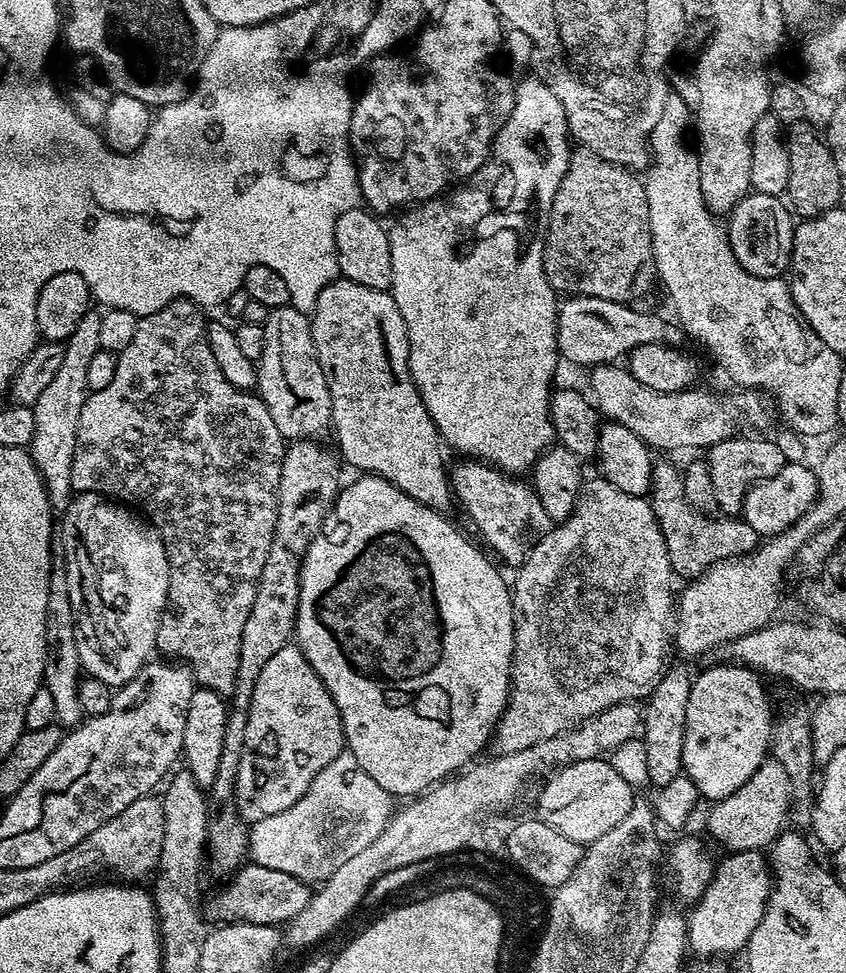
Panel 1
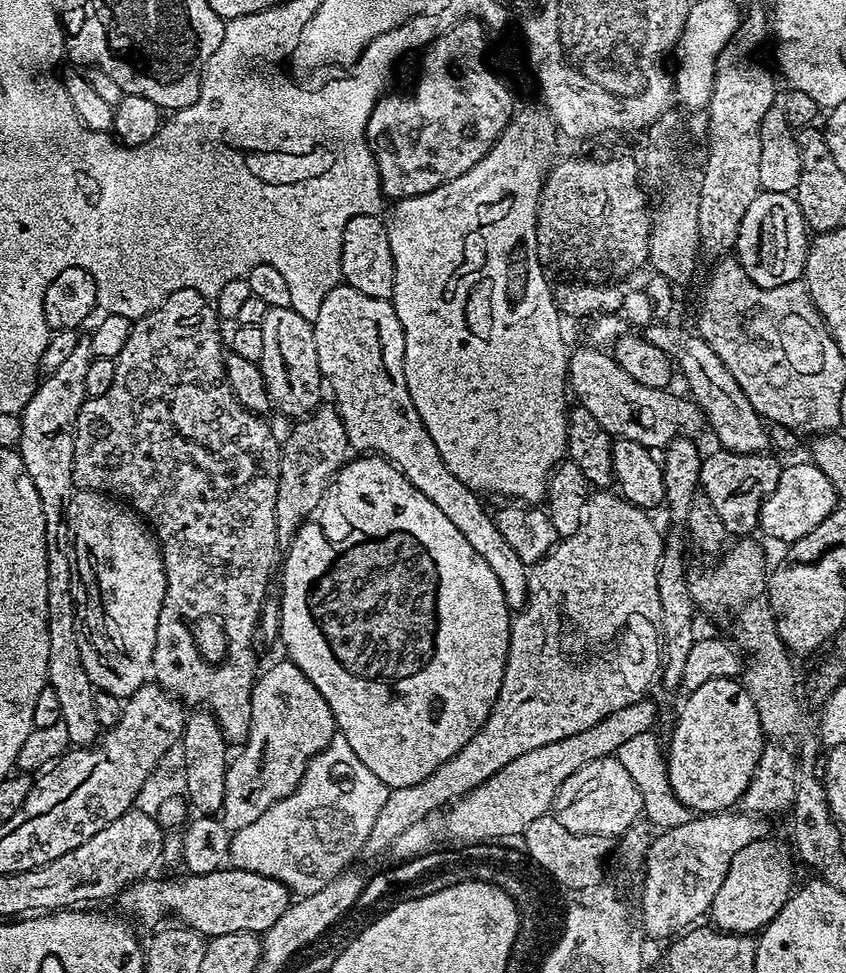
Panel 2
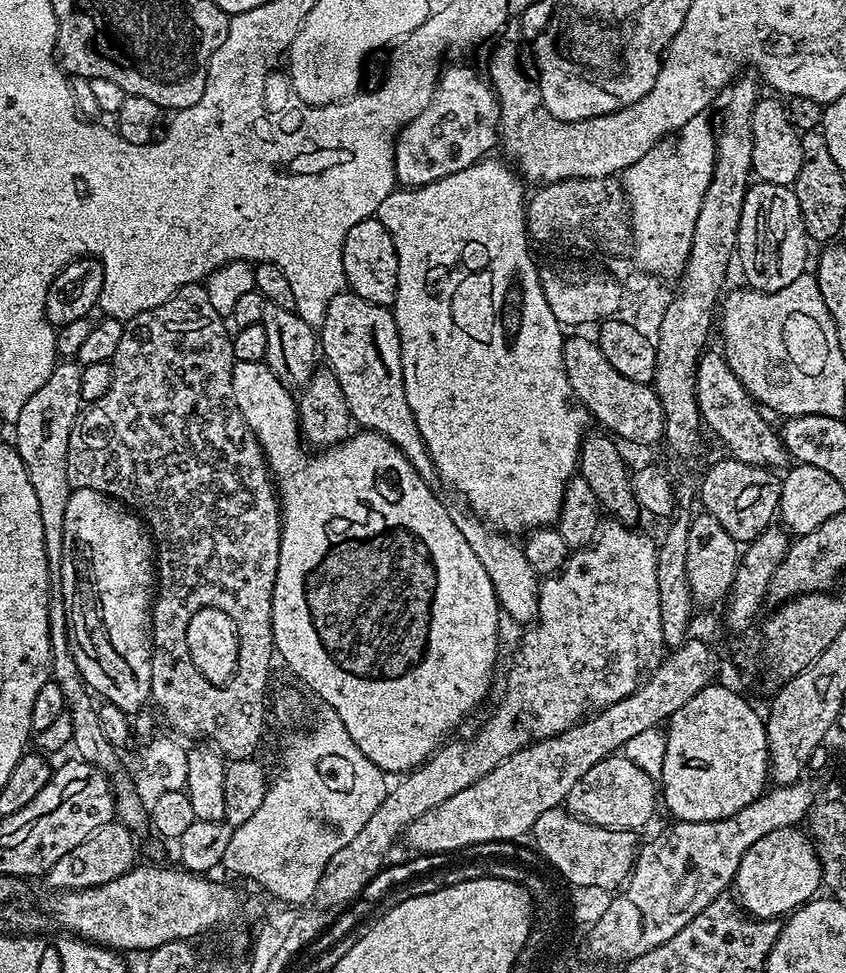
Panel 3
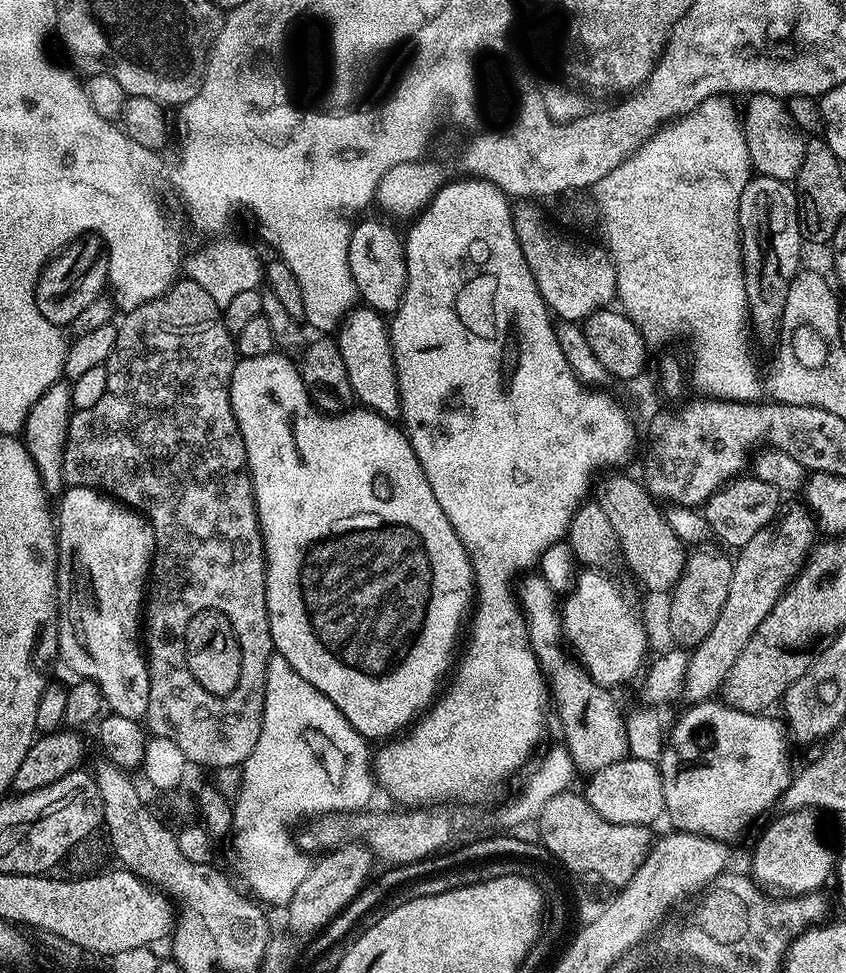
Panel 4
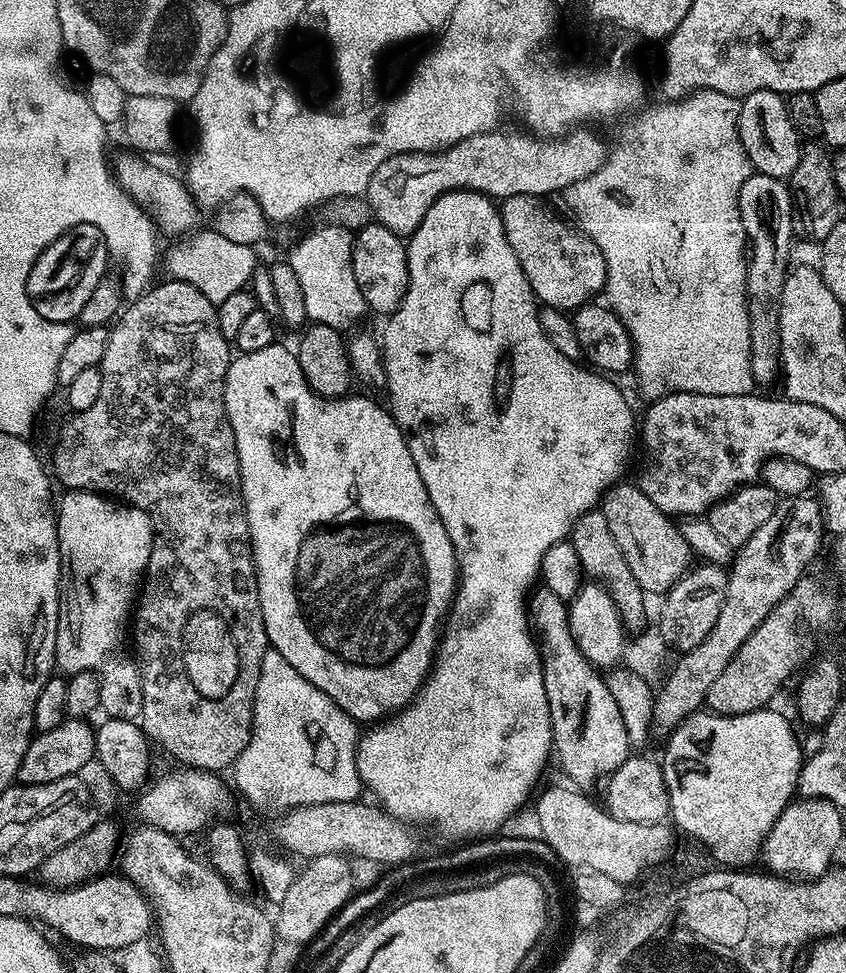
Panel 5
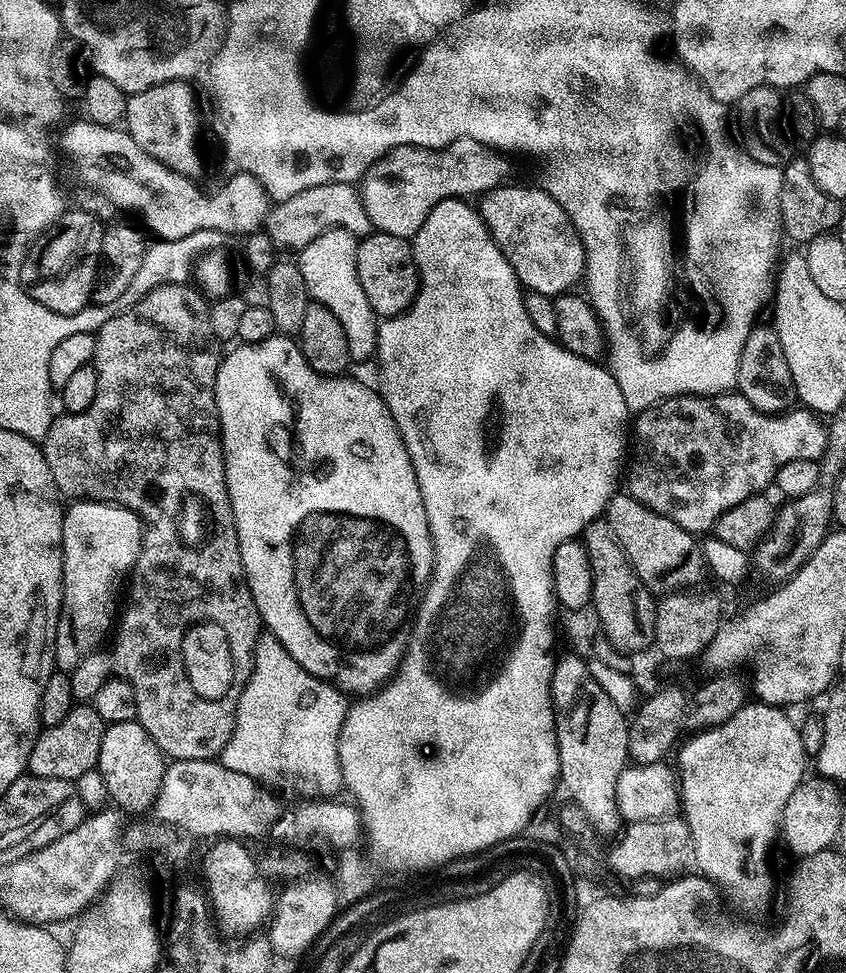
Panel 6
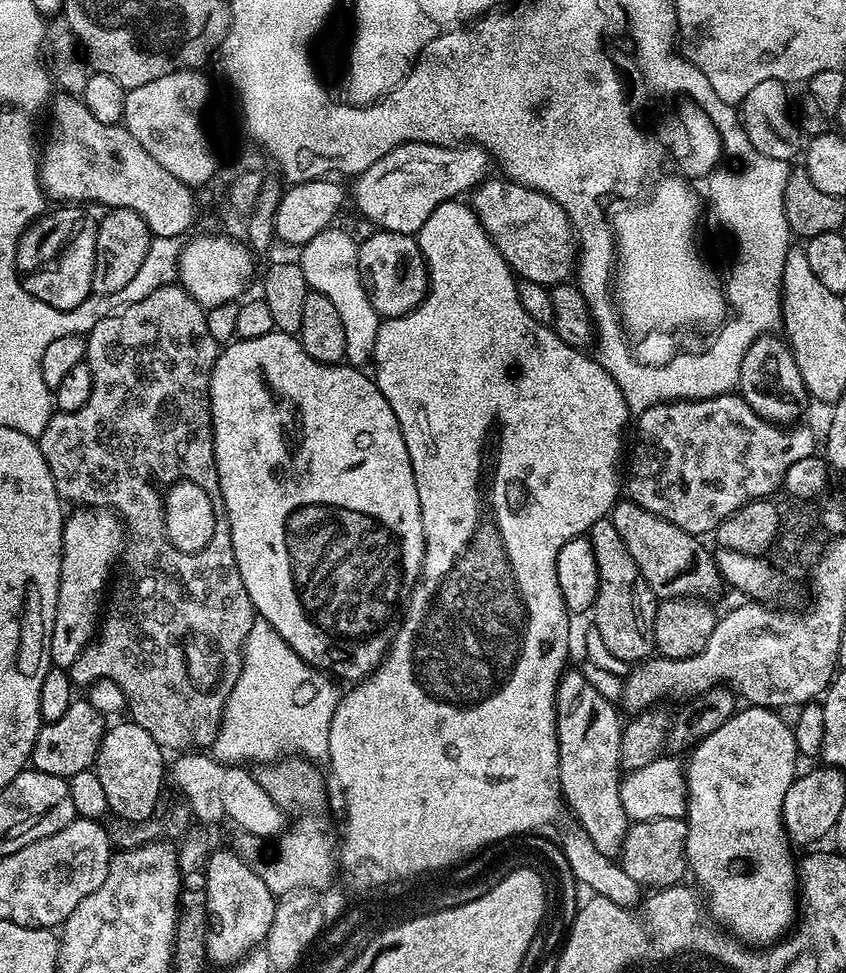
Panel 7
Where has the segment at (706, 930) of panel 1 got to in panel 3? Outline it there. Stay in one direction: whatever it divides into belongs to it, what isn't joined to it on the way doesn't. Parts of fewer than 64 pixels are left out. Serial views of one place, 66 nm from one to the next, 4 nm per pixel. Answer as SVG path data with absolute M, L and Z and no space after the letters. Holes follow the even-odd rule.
M799 827L783 828L758 838L742 862L738 862L734 881L734 896L747 915L758 920L775 920L787 917L802 904L821 891L824 872L820 869L820 859L812 837Z

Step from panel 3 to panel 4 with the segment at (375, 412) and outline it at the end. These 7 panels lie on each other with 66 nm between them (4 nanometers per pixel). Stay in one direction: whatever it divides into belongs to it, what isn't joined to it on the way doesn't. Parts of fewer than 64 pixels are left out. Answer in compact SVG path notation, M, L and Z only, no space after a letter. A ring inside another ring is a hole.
M367 306L353 307L340 321L335 342L340 348L342 362L346 364L353 397L363 407L395 421L400 415L400 391L392 353L392 337L385 317Z

